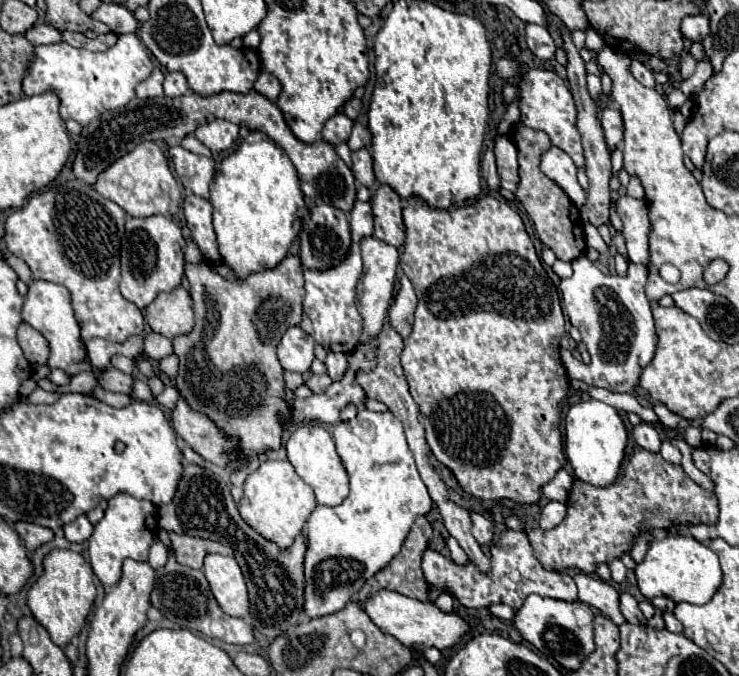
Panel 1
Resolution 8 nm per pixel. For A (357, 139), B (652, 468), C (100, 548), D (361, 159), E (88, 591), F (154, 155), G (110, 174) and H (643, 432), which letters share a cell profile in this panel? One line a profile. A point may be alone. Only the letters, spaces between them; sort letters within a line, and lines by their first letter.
A
B
C
D
E
F G
H

